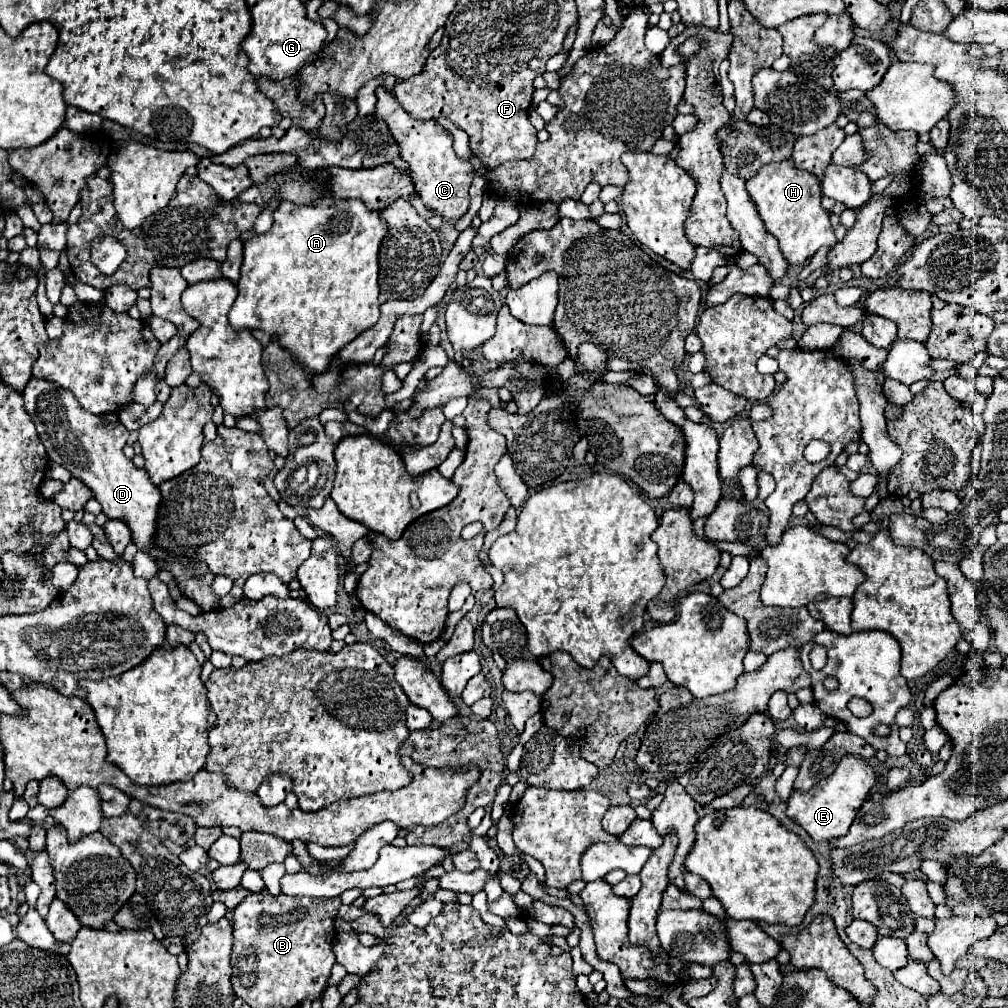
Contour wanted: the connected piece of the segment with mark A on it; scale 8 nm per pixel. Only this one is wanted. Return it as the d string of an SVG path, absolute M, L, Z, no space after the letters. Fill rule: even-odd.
M327 198L327 202L319 202L319 206L281 202L275 210L275 224L271 230L245 242L241 278L237 282L239 296L229 310L233 330L261 330L277 338L303 370L315 374L327 372L331 358L361 332L375 326L379 318L377 256L385 232L387 224L379 218L379 212L367 210L359 200Z

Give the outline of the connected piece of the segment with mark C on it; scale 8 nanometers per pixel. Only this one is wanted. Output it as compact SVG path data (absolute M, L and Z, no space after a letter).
M377 88L377 108L375 118L385 122L395 144L399 146L399 156L407 162L407 174L413 180L415 192L423 198L423 204L433 214L457 222L461 216L467 214L469 208L469 186L475 176L473 166L467 160L461 160L453 152L453 136L449 130L445 130L435 120L415 120L411 118L399 102L395 102L395 96L387 92L385 88Z

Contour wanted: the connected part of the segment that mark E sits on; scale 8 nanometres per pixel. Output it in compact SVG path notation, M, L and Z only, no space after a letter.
M845 756L829 778L817 782L809 792L793 790L787 800L787 816L799 824L815 842L833 840L847 834L851 822L855 820L863 800L875 784L873 768L861 756Z

